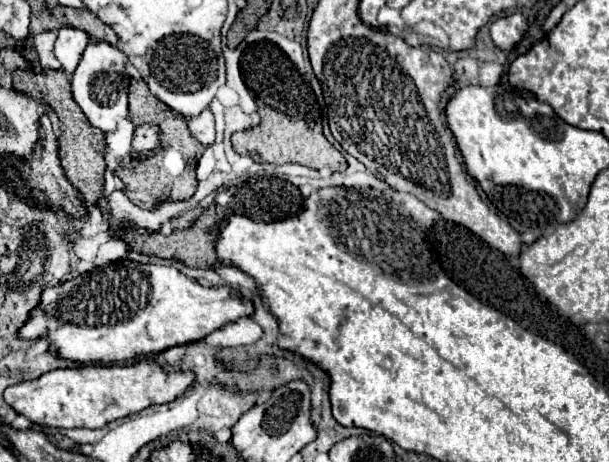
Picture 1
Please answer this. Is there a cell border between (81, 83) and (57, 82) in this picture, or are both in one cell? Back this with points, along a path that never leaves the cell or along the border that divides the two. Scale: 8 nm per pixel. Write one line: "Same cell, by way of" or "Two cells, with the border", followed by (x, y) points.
Two cells, with the border (70, 76), (74, 100), (82, 109), (90, 124), (105, 133)

